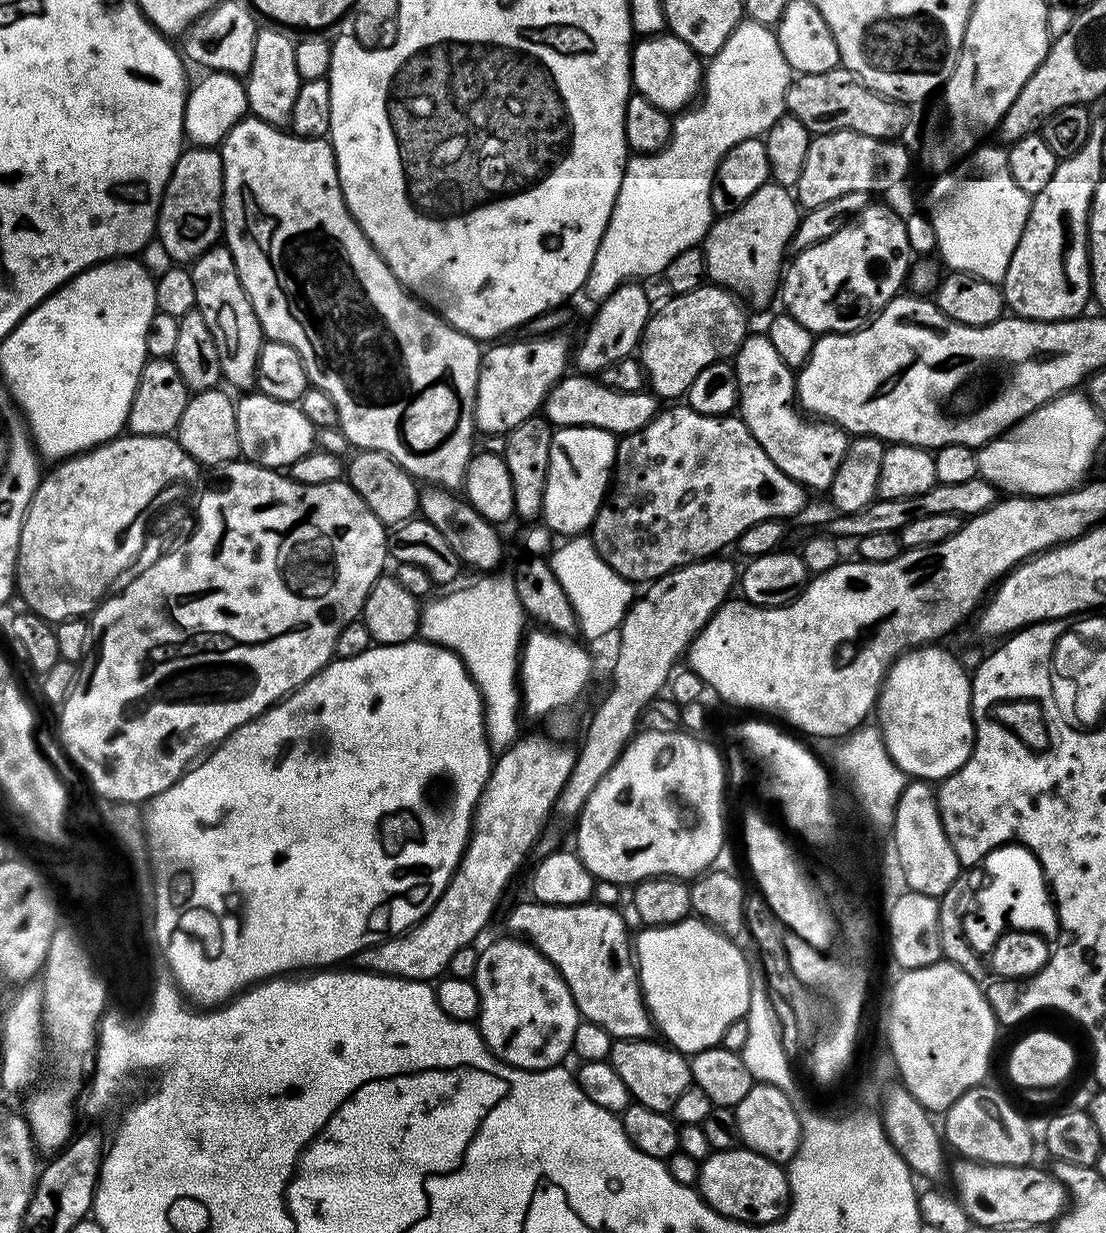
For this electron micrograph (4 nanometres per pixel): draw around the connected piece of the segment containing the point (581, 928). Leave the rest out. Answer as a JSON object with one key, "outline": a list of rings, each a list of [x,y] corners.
{"outline":[[[597,902],[558,906],[520,904],[508,916],[509,933],[531,944],[553,964],[573,996],[585,1021],[596,1023],[616,1040],[643,1040],[654,1032],[652,1017],[644,1007],[638,969],[630,947],[628,924],[620,912]]]}

